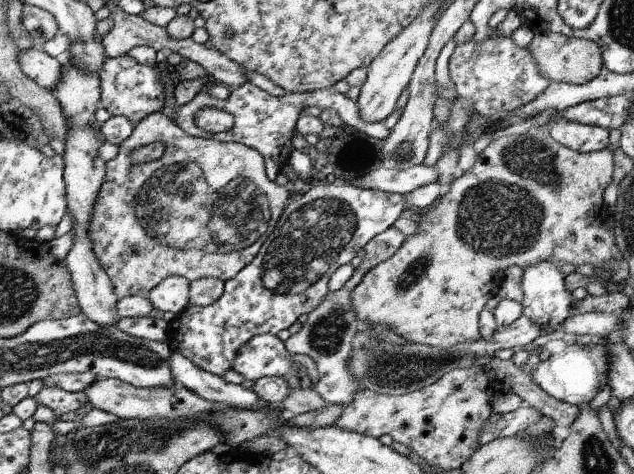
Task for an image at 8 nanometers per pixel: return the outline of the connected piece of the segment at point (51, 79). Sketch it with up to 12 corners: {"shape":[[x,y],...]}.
{"shape":[[42,49],[17,50],[25,77],[52,93],[60,58]]}

